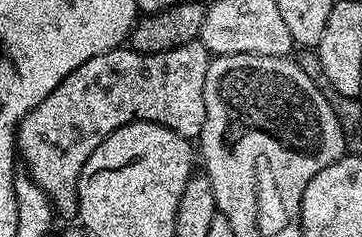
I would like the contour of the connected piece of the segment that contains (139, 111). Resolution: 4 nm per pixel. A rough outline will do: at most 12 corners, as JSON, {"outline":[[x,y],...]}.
{"outline":[[201,41],[84,61],[18,123],[55,212],[116,129],[204,129]]}

